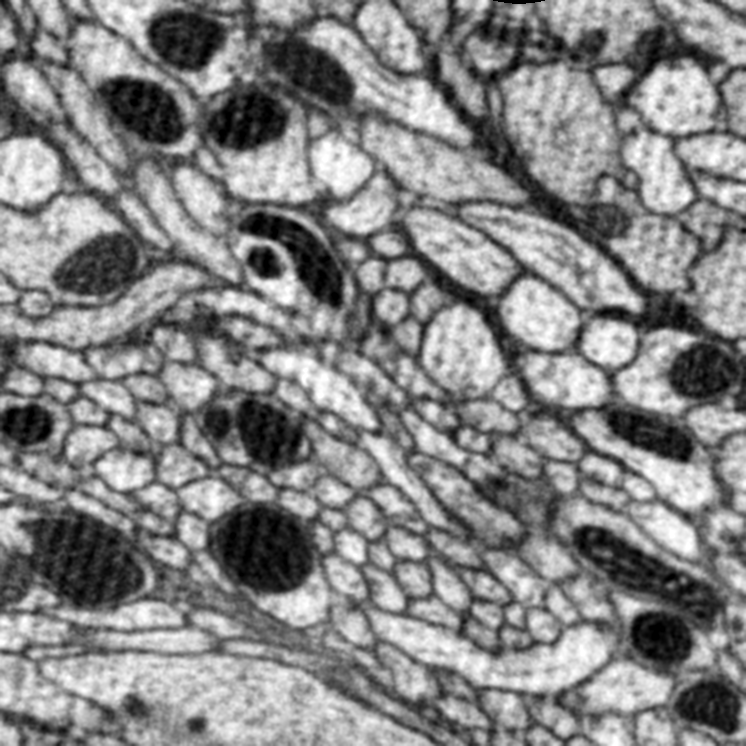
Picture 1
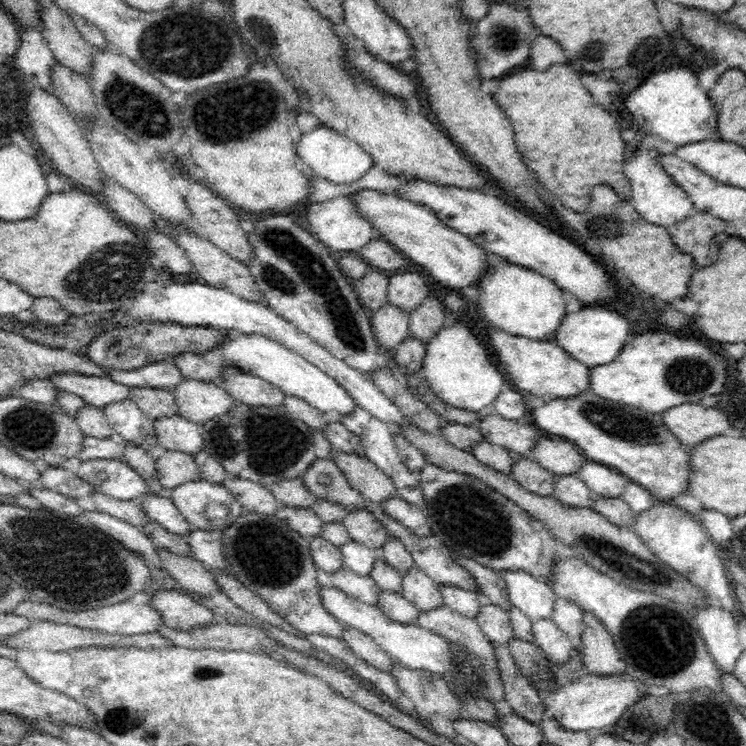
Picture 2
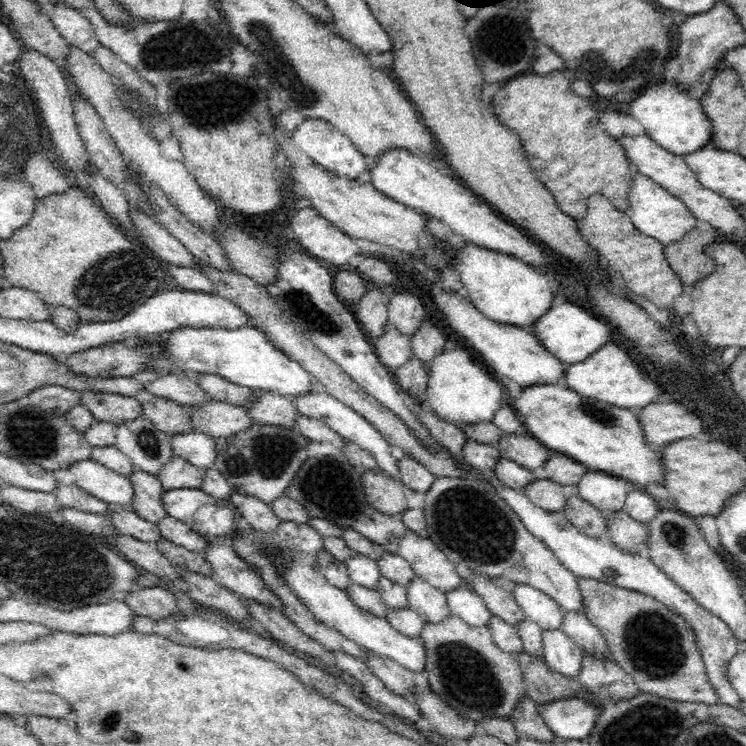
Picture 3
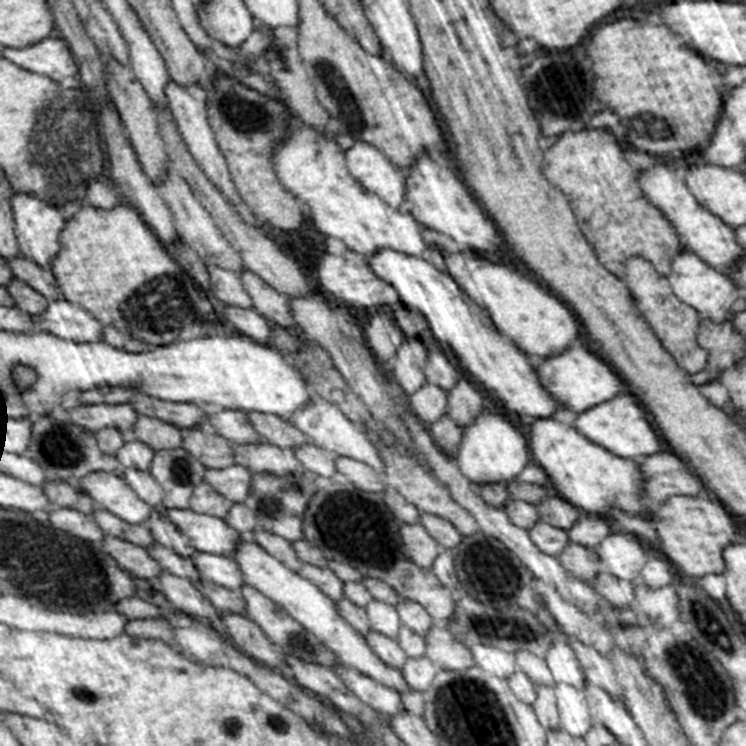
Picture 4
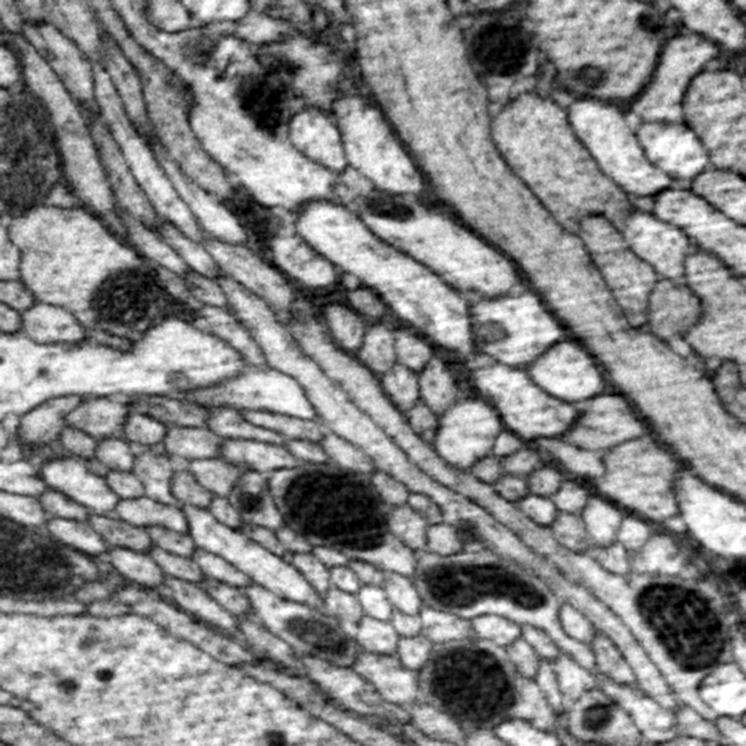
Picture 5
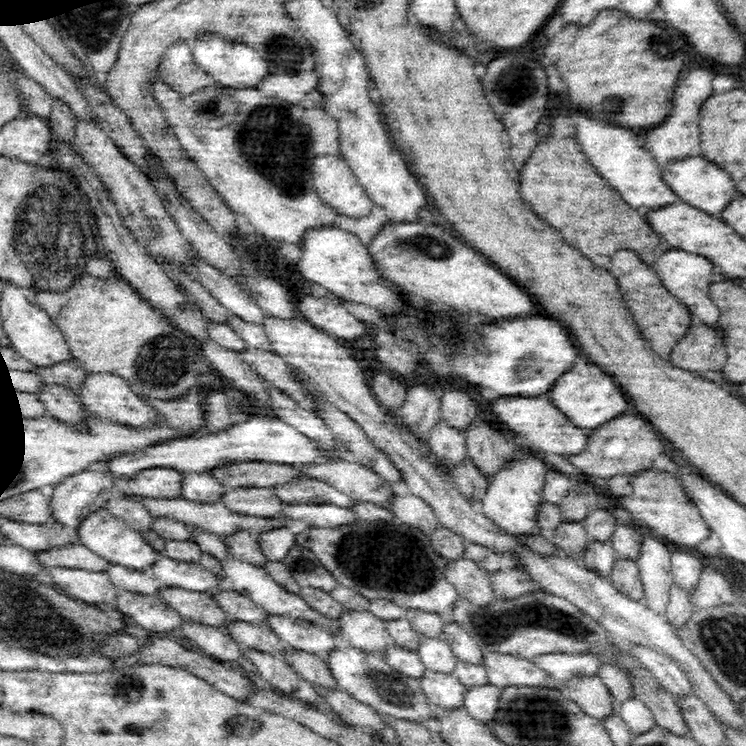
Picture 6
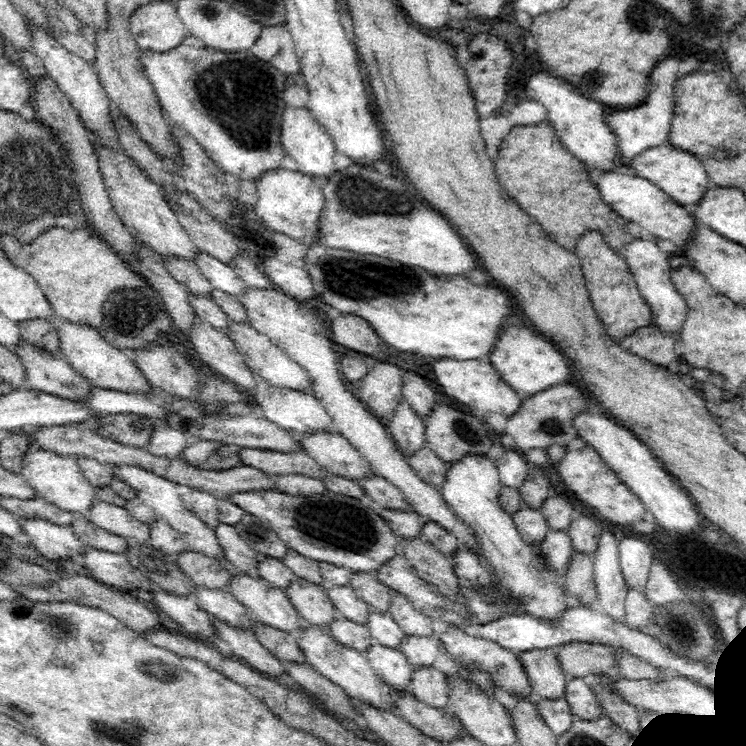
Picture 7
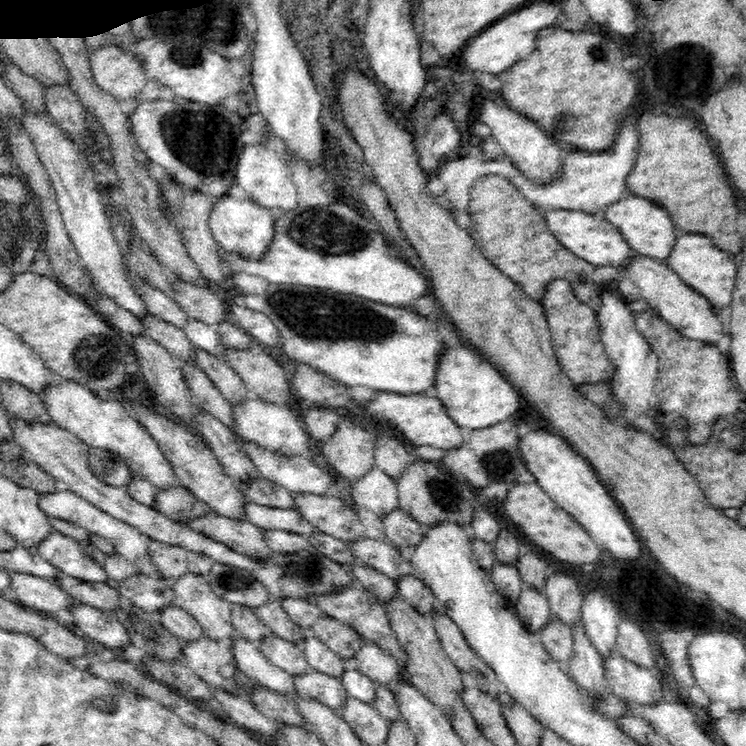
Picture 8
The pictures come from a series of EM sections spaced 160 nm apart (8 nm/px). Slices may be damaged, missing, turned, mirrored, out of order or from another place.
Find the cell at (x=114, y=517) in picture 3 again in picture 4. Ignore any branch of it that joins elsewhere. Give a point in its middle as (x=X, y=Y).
(x=177, y=566)

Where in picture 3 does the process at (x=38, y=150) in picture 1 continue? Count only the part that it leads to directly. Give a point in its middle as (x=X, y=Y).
(x=1, y=204)

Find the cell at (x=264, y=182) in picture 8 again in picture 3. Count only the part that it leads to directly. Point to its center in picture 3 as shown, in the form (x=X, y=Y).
(x=329, y=149)

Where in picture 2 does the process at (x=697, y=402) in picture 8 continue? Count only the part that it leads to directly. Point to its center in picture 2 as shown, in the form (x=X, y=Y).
(x=741, y=301)

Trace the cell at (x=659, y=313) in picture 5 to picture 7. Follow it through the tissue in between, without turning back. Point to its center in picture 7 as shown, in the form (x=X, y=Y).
(x=650, y=344)

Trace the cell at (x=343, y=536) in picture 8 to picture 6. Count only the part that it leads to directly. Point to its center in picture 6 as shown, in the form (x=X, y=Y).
(x=360, y=483)

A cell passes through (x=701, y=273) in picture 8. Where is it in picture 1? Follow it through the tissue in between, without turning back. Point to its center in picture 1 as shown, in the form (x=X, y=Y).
(x=721, y=154)

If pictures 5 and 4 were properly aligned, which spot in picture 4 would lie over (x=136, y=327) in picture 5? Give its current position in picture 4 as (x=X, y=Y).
(x=172, y=342)

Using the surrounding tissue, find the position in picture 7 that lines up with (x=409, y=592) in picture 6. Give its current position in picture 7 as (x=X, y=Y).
(x=356, y=551)

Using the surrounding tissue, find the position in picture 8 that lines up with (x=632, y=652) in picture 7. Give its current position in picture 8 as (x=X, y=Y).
(x=599, y=692)

